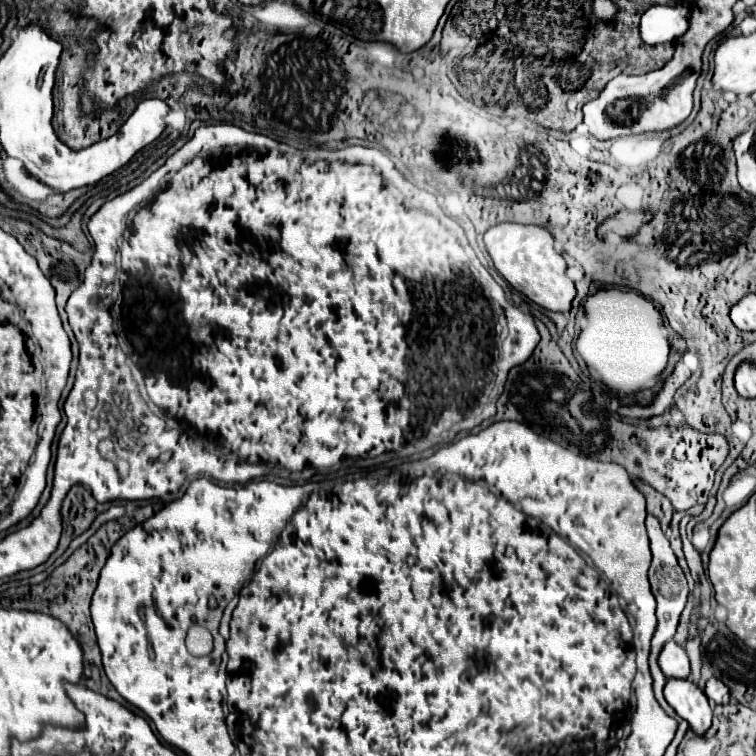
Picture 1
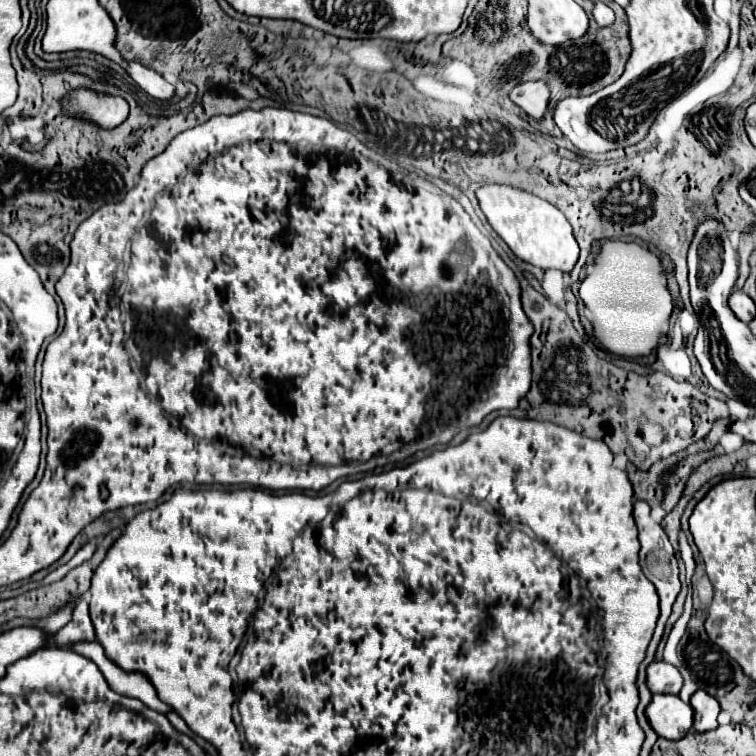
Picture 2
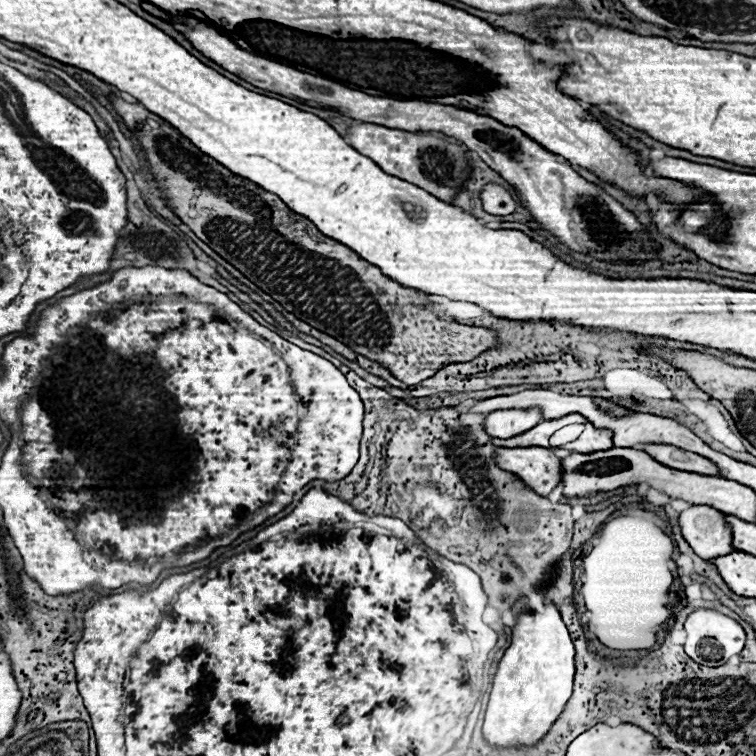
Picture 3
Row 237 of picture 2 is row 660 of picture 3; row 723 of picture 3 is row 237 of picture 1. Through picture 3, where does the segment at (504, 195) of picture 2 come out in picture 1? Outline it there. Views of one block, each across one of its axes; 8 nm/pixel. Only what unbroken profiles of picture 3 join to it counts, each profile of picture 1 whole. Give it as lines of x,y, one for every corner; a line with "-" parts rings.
502,222
492,226
484,234
484,244
494,260
496,270
514,286
518,292
526,294
532,302
554,312
566,312
576,296
574,282
566,276
566,260
554,248
554,236
536,224

